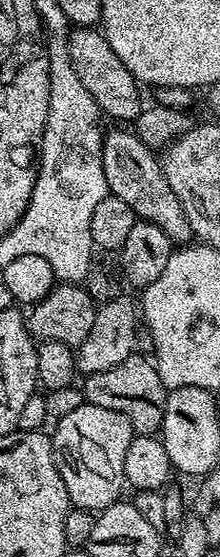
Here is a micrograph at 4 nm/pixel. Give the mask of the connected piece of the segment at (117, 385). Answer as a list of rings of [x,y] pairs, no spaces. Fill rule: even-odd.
[[[135,352],[128,356],[116,368],[108,368],[104,372],[85,375],[80,389],[85,401],[91,406],[108,408],[112,412],[120,412],[130,421],[135,435],[157,435],[162,428],[164,420],[164,404],[166,403],[166,385],[160,380],[160,372],[153,361],[150,362],[141,352]]]

